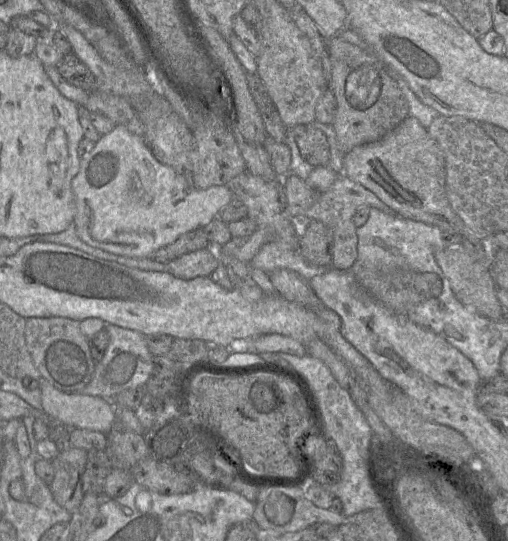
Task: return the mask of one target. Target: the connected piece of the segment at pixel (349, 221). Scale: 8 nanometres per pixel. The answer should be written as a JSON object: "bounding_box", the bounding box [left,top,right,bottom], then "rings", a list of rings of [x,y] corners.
{"bounding_box":[306,173,398,270],"rings":[[[344,173],[334,181],[332,186],[320,193],[318,200],[308,209],[306,218],[323,222],[330,228],[333,234],[333,260],[332,268],[338,270],[348,270],[355,263],[358,256],[358,237],[356,226],[353,222],[355,213],[364,207],[373,207],[392,216],[398,216],[397,213],[382,202],[373,192],[366,189],[359,183],[348,179]]]}

